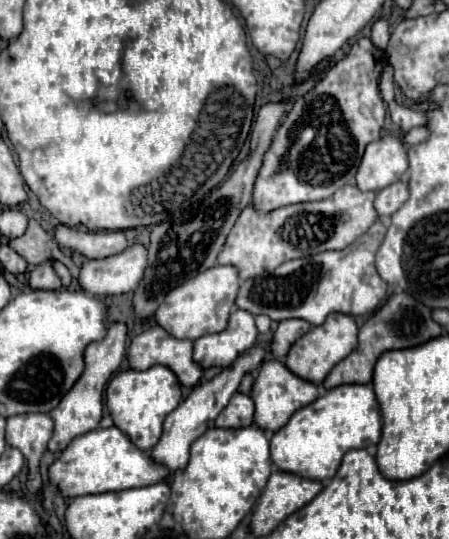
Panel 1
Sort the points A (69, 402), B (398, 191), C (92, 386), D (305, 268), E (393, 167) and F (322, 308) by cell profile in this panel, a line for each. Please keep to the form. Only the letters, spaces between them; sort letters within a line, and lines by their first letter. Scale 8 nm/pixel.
A C
B
D F
E

